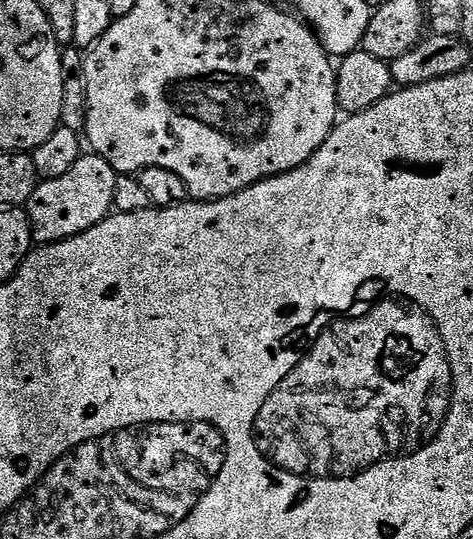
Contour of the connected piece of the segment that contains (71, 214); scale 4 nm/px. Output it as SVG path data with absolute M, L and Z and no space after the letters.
M87 152L77 160L77 164L73 164L73 168L69 168L69 172L65 172L65 176L40 181L25 203L32 239L39 244L60 242L96 226L112 213L116 177L114 168L100 154Z

